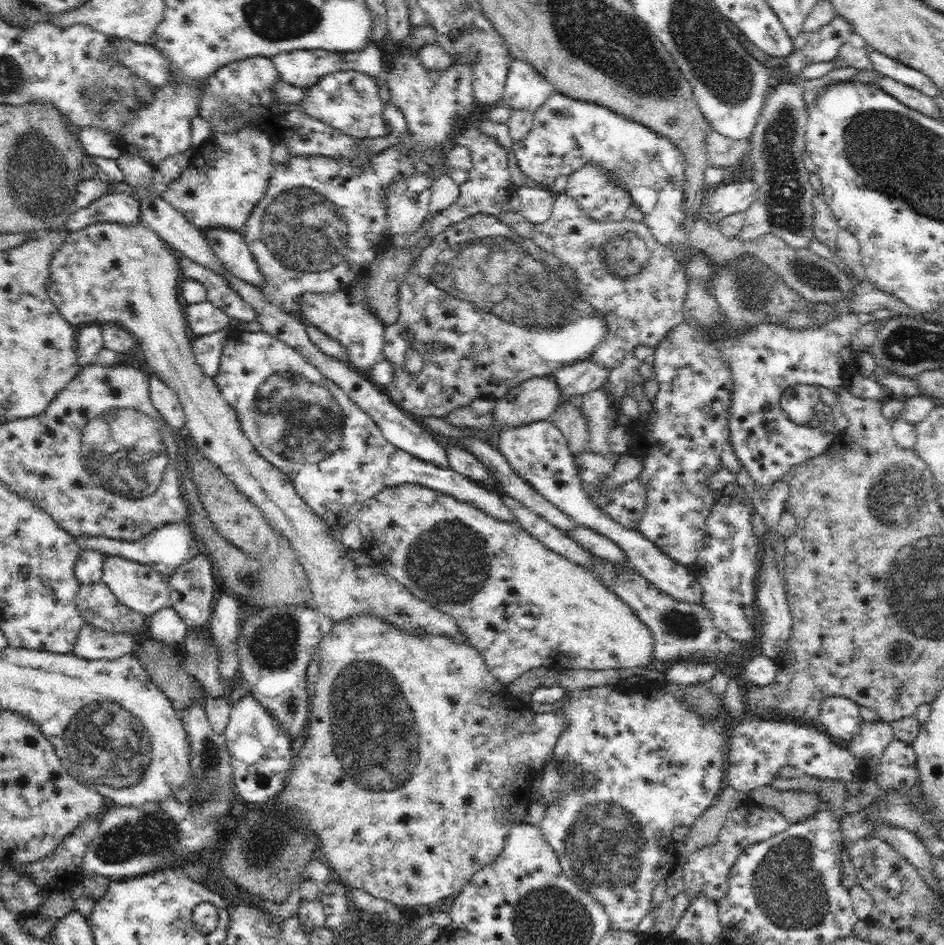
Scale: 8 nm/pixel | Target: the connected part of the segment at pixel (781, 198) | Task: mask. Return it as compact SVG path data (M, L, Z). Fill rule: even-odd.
M782 83L770 90L769 99L764 103L763 109L759 113L757 125L750 142L750 155L752 155L752 166L746 161L741 165L747 165L753 171L754 183L759 188L758 198L750 204L745 211L746 218L742 230L736 237L742 241L749 241L765 234L775 234L779 236L788 246L798 250L808 249L814 240L814 225L812 219L815 218L815 207L813 199L815 198L814 189L810 185L809 171L804 163L805 137L807 134L808 111L804 103L804 87L798 83Z

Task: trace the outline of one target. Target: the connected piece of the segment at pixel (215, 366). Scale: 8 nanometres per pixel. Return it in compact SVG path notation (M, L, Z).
M225 327L218 332L207 335L198 335L192 339L192 351L196 363L202 367L204 374L216 376L220 368L220 356L228 340L228 329Z

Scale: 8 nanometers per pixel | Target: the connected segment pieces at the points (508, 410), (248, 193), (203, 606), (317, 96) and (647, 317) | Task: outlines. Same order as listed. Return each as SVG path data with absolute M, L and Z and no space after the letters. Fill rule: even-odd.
M554 375L532 377L494 401L493 434L497 436L504 427L550 420L560 403L560 389Z
M244 127L239 135L225 135L214 141L216 160L207 162L202 169L191 166L182 170L180 177L167 186L161 194L162 199L172 205L190 224L200 230L224 228L239 231L250 219L254 208L264 199L271 173L273 172L273 142L270 134L265 134L256 127Z
M204 551L197 554L191 561L185 562L167 576L167 587L169 598L173 610L182 618L182 621L188 627L207 628L212 617L212 596L214 592L214 580L212 569L210 569L212 560Z
M356 70L326 73L318 82L306 87L299 107L308 116L354 139L380 138L390 135L392 129L384 122L382 116L384 103L378 95L378 88L375 77Z
M564 192L555 199L550 218L534 223L531 239L568 266L578 281L577 290L583 299L604 317L609 332L591 359L606 369L620 366L624 356L633 354L640 344L655 347L684 320L685 294L690 286L685 265L653 237L643 220L638 222L627 217L620 222L594 220ZM615 237L629 240L632 259L611 255L609 243Z

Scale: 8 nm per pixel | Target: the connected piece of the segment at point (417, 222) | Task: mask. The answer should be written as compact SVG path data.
M415 172L410 179L401 179L388 186L385 195L387 207L386 220L391 233L412 235L422 226L422 222L430 215L432 184L436 176Z

